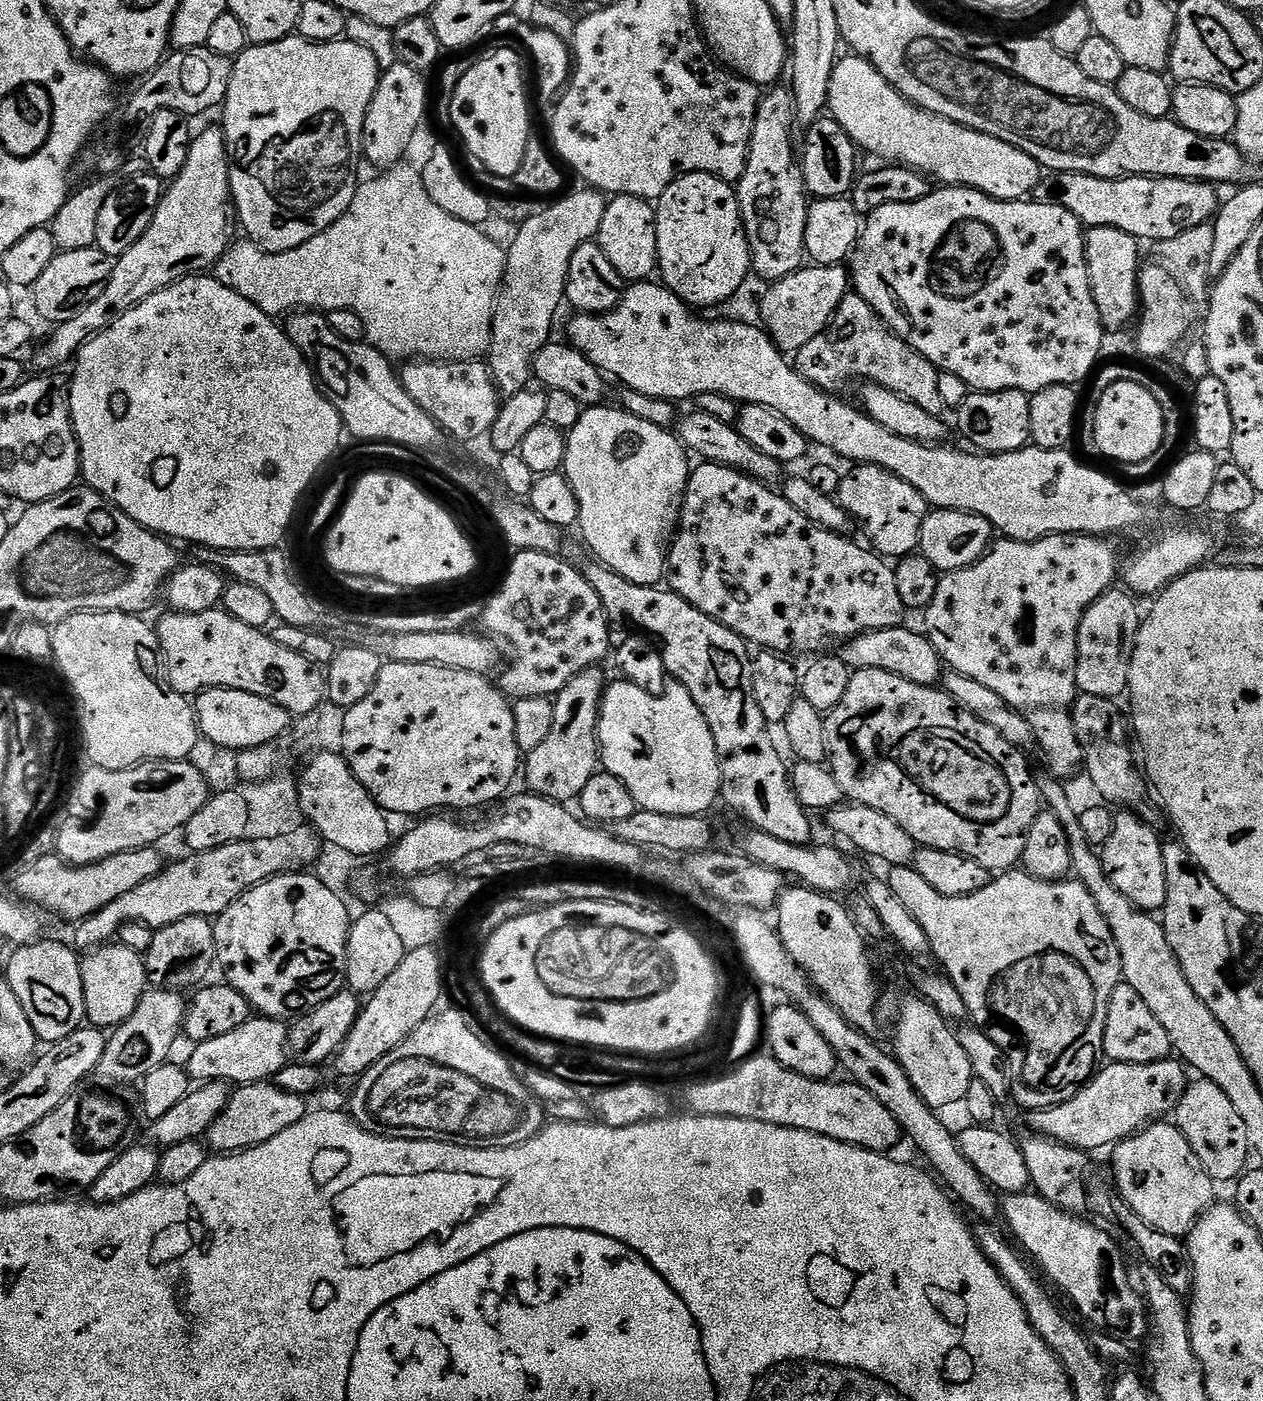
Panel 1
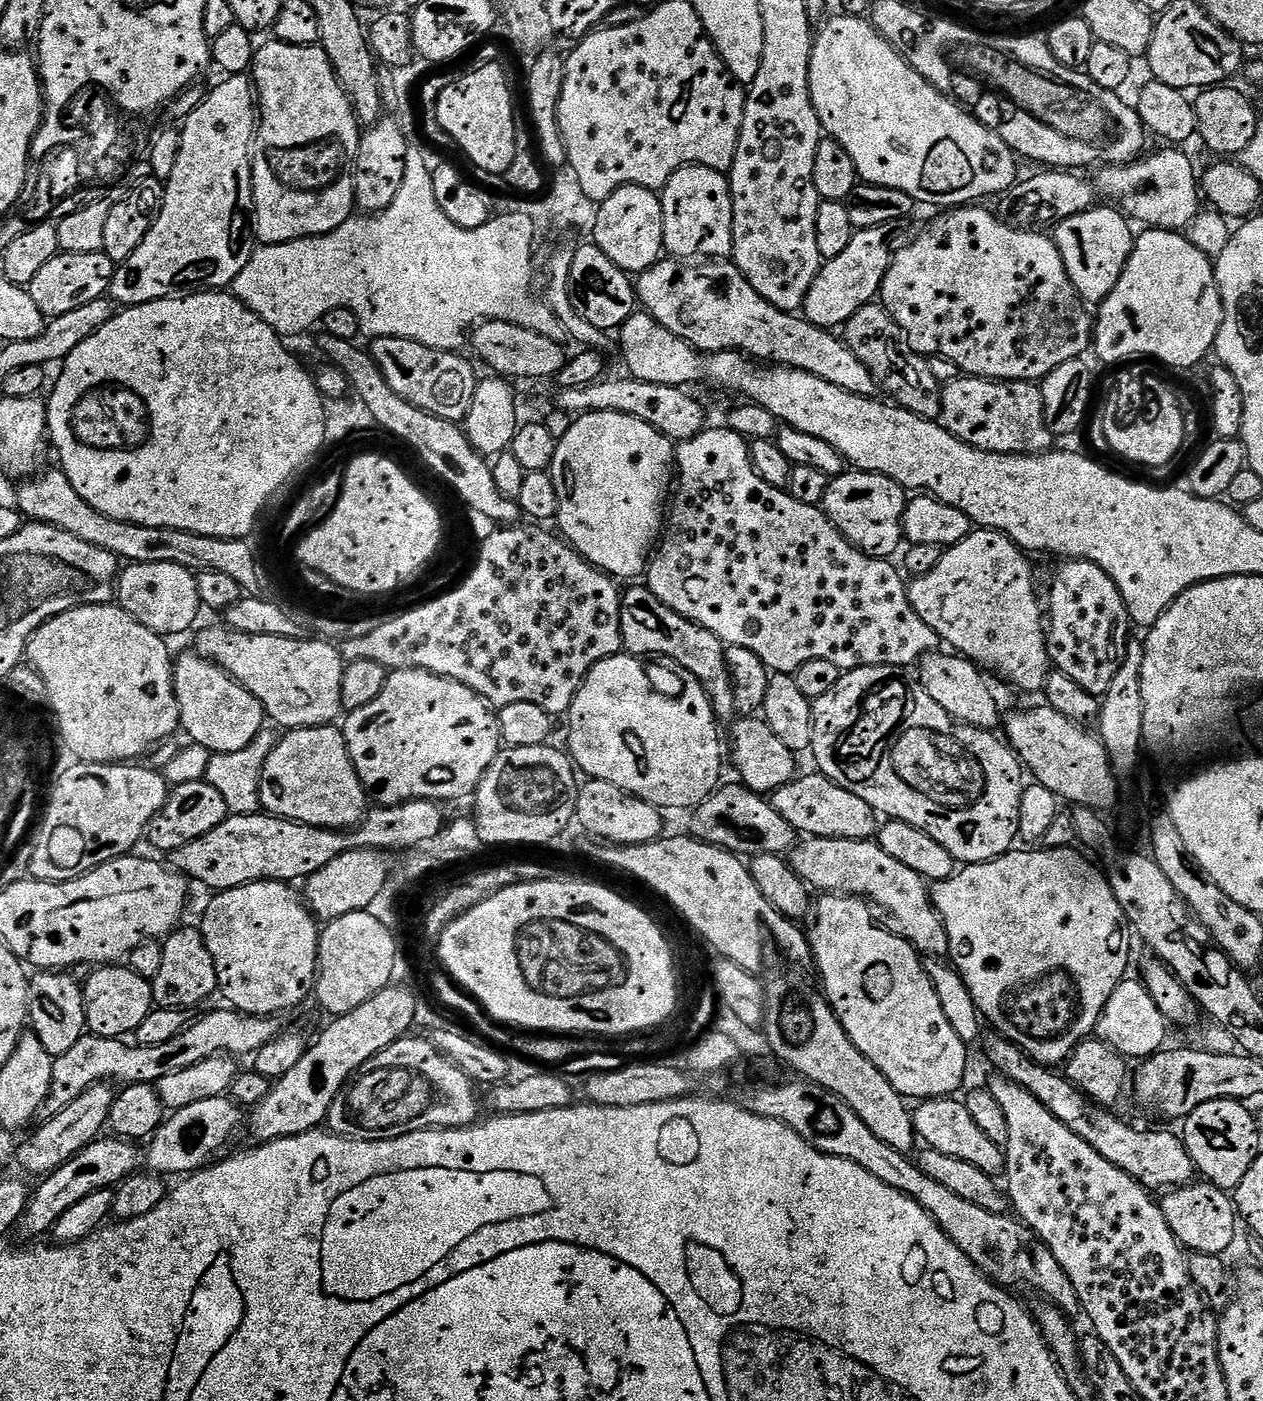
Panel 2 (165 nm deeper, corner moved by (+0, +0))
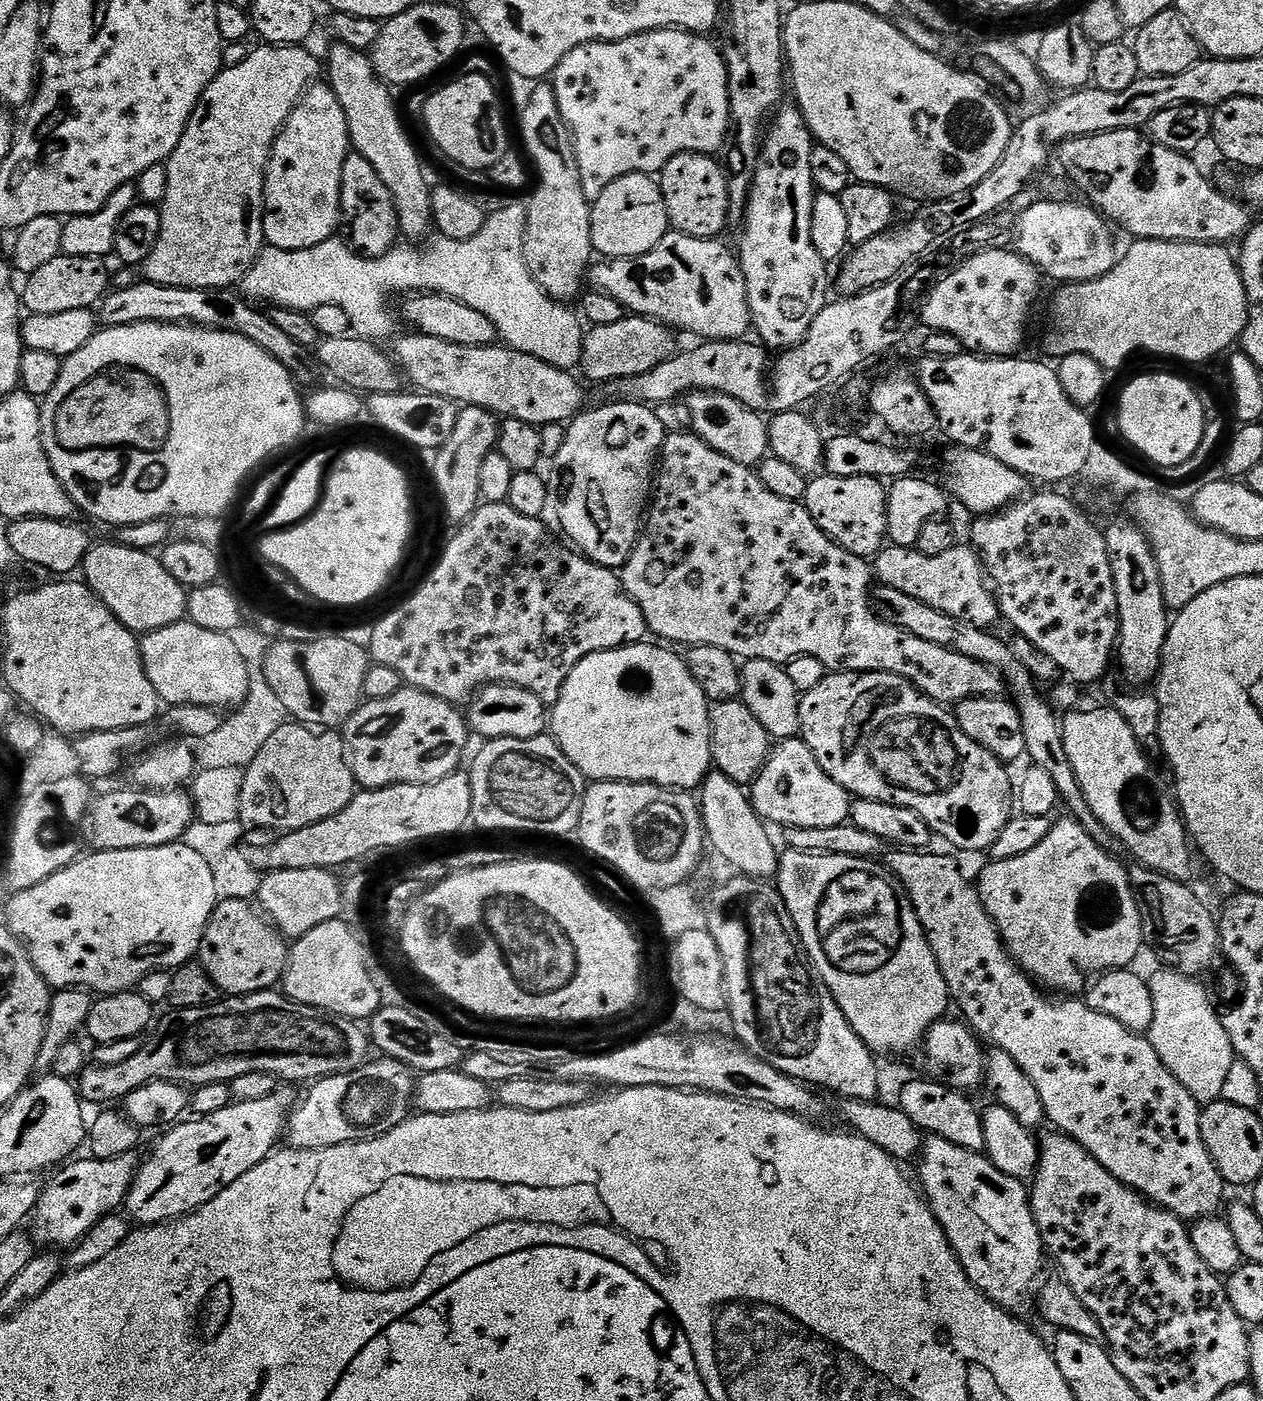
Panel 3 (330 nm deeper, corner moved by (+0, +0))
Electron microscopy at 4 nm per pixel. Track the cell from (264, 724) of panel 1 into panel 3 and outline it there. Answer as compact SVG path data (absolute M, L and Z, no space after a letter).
M191 622L143 633L140 653L150 686L168 706L193 704L217 710L235 710L247 698L247 662L234 646L229 633L202 630Z

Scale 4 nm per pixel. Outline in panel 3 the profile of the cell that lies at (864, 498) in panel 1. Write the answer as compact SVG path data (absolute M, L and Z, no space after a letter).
M817 474L808 482L802 501L804 508L832 541L850 554L874 558L888 540L888 488L874 478L838 478Z

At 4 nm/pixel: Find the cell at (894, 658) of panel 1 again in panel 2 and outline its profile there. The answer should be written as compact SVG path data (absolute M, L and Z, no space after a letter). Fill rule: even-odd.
M944 650L928 653L918 665L918 679L921 686L960 724L969 724L975 728L996 730L1002 724L1002 707L996 701L992 688L983 671L972 661L959 654L949 654ZM945 652L945 653L944 653ZM948 655L948 656L947 656ZM984 675L984 676L983 676Z

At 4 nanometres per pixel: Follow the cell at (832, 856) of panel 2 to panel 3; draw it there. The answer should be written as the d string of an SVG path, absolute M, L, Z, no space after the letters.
M889 851L887 853L887 856L889 855L889 869L887 868L887 871L899 880L900 885L908 892L910 902L922 922L924 932L928 935L930 950L934 950L934 958L938 958L942 978L946 978L951 1003L955 1007L956 1004L960 1007L961 1014L959 1013L959 1015L963 1017L968 1027L980 1037L981 1041L987 1042L991 1047L1006 1050L1006 1054L1010 1054L1010 1058L1014 1058L1014 1062L1018 1062L1018 1066L1022 1070L1026 1070L1026 1078L1030 1078L1030 1082L1034 1082L1034 1090L1038 1090L1038 1098L1044 1107L1047 1123L1049 1125L1052 1123L1056 1127L1053 1129L1057 1133L1069 1136L1071 1140L1081 1144L1106 1171L1114 1174L1114 1178L1118 1178L1118 1182L1122 1182L1127 1188L1136 1189L1145 1200L1164 1208L1167 1212L1174 1213L1177 1218L1185 1222L1195 1222L1204 1216L1217 1215L1225 1203L1226 1185L1216 1168L1216 1164L1206 1150L1206 1142L1202 1142L1202 1130L1200 1129L1202 1106L1192 1097L1190 1090L1186 1090L1186 1086L1182 1086L1182 1082L1178 1082L1178 1078L1174 1078L1174 1074L1170 1074L1170 1070L1166 1070L1162 1058L1158 1058L1158 1054L1151 1042L1148 1041L1147 1035L1131 1032L1129 1028L1122 1026L1122 1022L1114 1022L1114 1018L1106 1018L1106 1014L1098 1014L1098 1010L1090 1010L1090 1006L1083 999L1073 998L1068 994L1053 994L1051 991L1037 986L1032 977L1022 971L1017 966L1016 961L1009 956L1008 950L1004 946L1004 939L1000 937L1000 932L996 929L996 923L992 921L990 914L982 906L977 885L973 881L971 884L964 877L964 872L960 869L958 861L951 860L948 856L939 856L938 853L932 851Z

